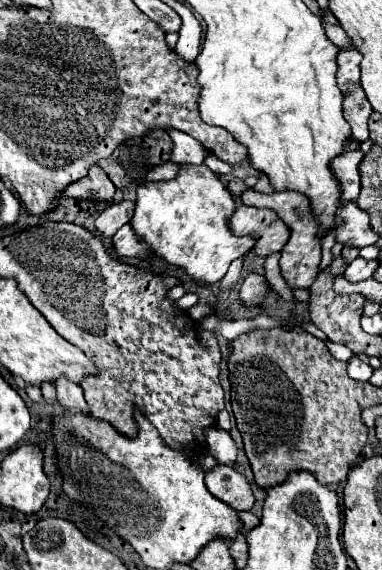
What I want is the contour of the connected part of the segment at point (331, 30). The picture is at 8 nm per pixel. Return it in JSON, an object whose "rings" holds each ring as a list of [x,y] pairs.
{"rings":[[[322,19],[322,25],[324,25],[324,31],[326,31],[326,37],[330,39],[332,45],[336,45],[338,51],[344,51],[344,49],[352,49],[352,43],[348,39],[348,35],[338,27],[338,25],[330,25]]]}

